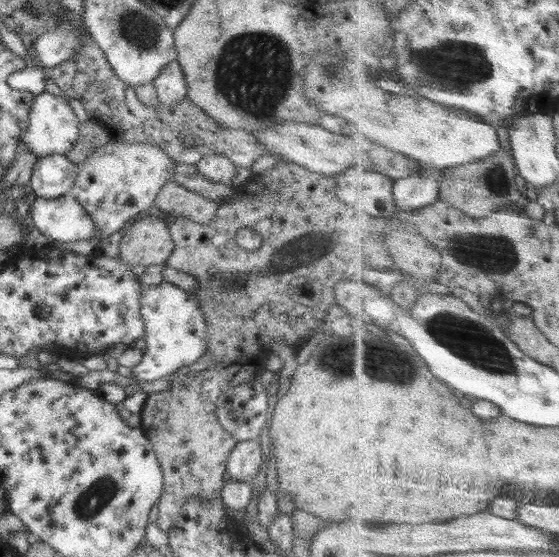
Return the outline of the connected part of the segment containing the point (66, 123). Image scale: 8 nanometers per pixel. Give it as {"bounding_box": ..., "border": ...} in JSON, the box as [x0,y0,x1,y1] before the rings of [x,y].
{"bounding_box":[21,92,79,158],"border":[[[43,92],[34,97],[29,113],[28,123],[21,134],[26,150],[30,150],[36,158],[52,154],[66,155],[78,140],[79,119],[71,110],[66,99]]]}

